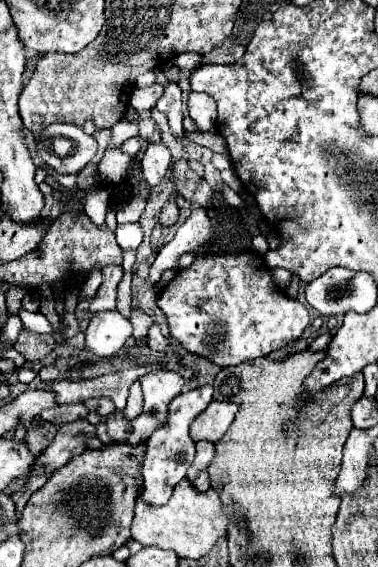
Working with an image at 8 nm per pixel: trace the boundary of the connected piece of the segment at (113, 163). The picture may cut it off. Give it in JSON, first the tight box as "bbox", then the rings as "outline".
{"bbox":[98,148,132,184],"outline":[[[108,148],[108,150],[104,152],[102,162],[98,164],[98,174],[100,174],[100,178],[106,180],[106,182],[120,184],[120,182],[124,182],[126,174],[128,174],[130,162],[132,162],[132,156],[128,156],[128,154],[122,152],[120,148]]]}

